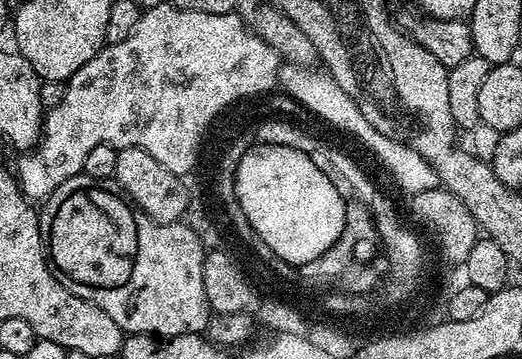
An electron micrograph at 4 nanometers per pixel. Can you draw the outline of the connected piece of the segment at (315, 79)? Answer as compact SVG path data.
M283 62L277 73L277 83L278 87L283 88L287 95L297 102L300 101L317 117L361 140L381 160L396 184L407 192L406 195L412 196L438 187L439 183L434 169L414 149L375 131L375 128L372 128L367 118L363 116L363 112L359 110L358 105L351 100L351 96L347 95L347 92L343 92L343 88L326 71L313 66Z

